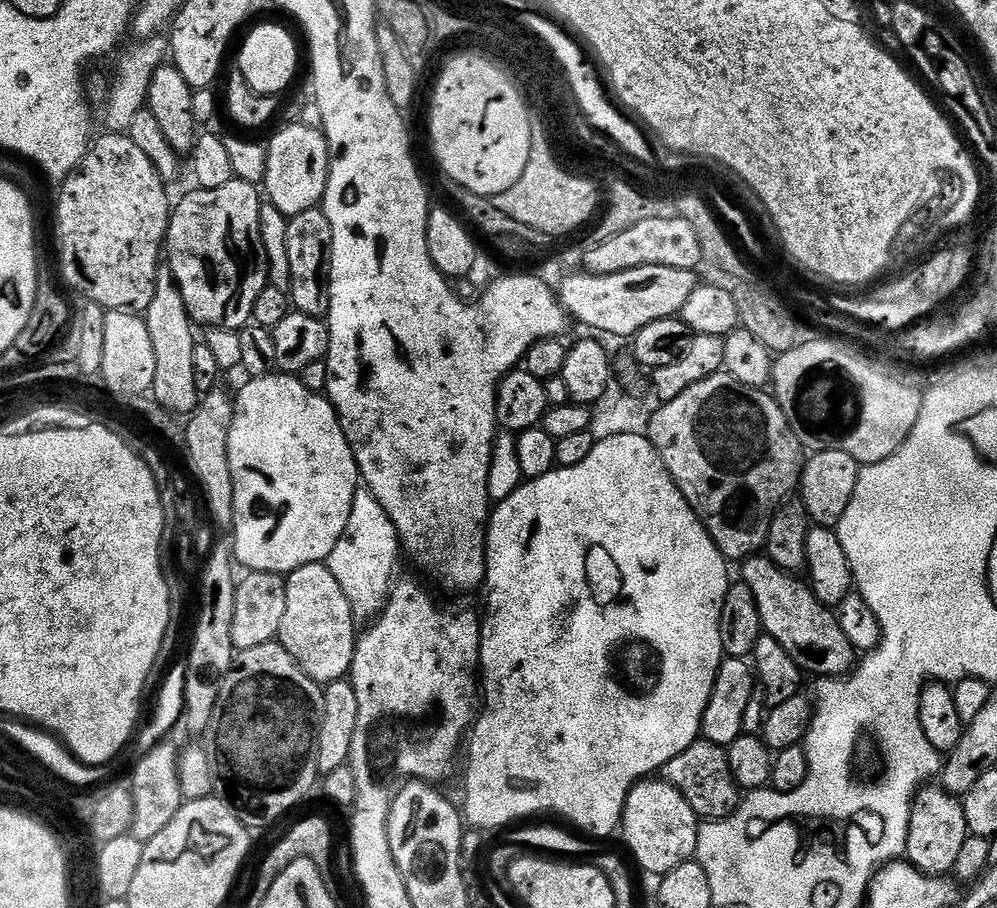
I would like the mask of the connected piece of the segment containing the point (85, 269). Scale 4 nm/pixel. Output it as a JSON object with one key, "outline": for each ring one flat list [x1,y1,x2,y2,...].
{"outline":[[112,134,116,136,104,136,95,141,89,147,88,152,84,156,84,160,80,163,80,167,76,169,75,172,72,173,71,176,68,177,67,180,63,181,59,185,60,188,60,197,56,200,56,220,60,223,60,268,64,271,64,280,66,283,69,284,72,288,77,288,78,291,81,292,82,295,85,296,85,301,99,304,101,308,105,310,131,310,137,314,144,314,147,313,148,307,150,306,150,302,154,302,154,290,156,289,156,275,158,275,162,271,162,253,165,251,166,248,166,241,168,238,168,224,172,221,172,209,174,207,173,201,168,201,168,188,169,185,160,177,158,174,158,170,154,166,154,162,150,162,150,158,146,158,146,154,142,154,142,150,139,146,134,146,134,142,131,138,128,137,126,134]]}

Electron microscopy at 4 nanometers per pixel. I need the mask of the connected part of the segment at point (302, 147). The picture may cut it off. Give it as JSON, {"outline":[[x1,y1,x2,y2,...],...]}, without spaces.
{"outline":[[303,122,288,124,273,134,272,141,267,141,266,147,268,149,268,173,262,188,266,193,267,203,278,206,278,210,282,210,282,214,289,218,302,214,302,210,317,207,326,194,328,175,330,174,328,140,324,137,323,131,319,127,312,127]]}

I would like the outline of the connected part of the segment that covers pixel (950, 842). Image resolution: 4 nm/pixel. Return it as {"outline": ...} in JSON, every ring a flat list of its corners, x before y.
{"outline":[[926,786,922,788,913,801,906,860,907,863,914,865,920,872,925,872,927,876,948,876,955,869,958,862,958,854,961,853,962,846,965,845,966,838,970,833,961,797,953,796,943,786,932,787]]}

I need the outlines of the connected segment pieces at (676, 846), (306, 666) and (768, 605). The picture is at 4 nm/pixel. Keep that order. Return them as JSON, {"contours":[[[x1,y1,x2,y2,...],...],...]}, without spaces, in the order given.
{"contours":[[[645,778,633,784,632,793,626,798,622,821,624,840,628,843,629,850,632,851,631,859,633,861,636,859,650,875,656,876,655,878,664,877,670,870,689,863,695,857,700,825,701,821,696,811,690,806,690,802,686,802,684,795,663,778]],[[327,563,302,566,286,576,286,615,278,642,302,666,302,670,315,684,327,686,343,680,352,671,358,621,352,612,338,578,330,574]],[[764,554,748,557,742,568,743,583,750,586,754,602,758,602,765,633,782,642,797,666,805,673,813,672,816,678,847,676,853,671,858,653,842,632,837,613,826,607,799,575,783,572]]]}

